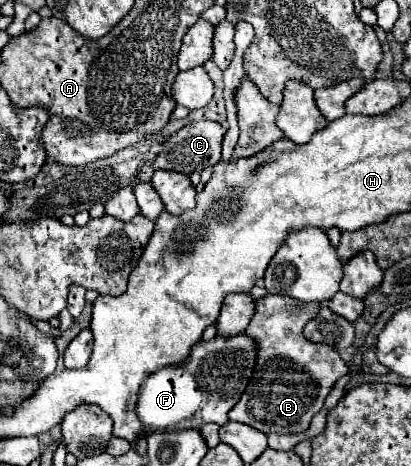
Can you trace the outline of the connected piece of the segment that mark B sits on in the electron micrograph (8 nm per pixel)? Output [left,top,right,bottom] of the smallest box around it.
[229,295,349,435]

